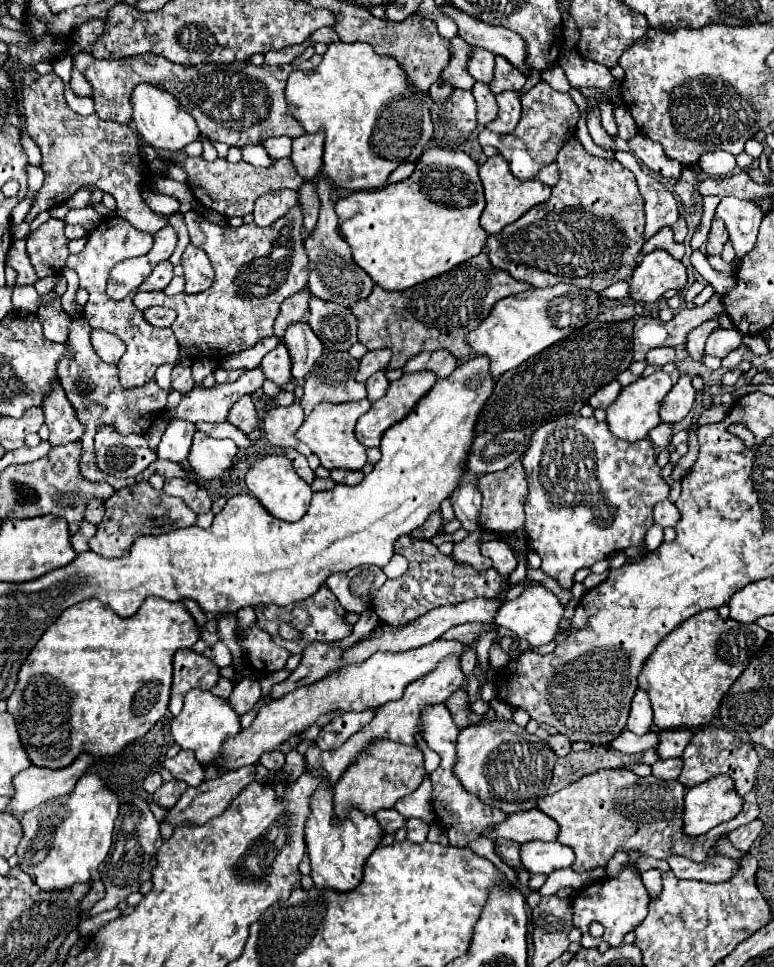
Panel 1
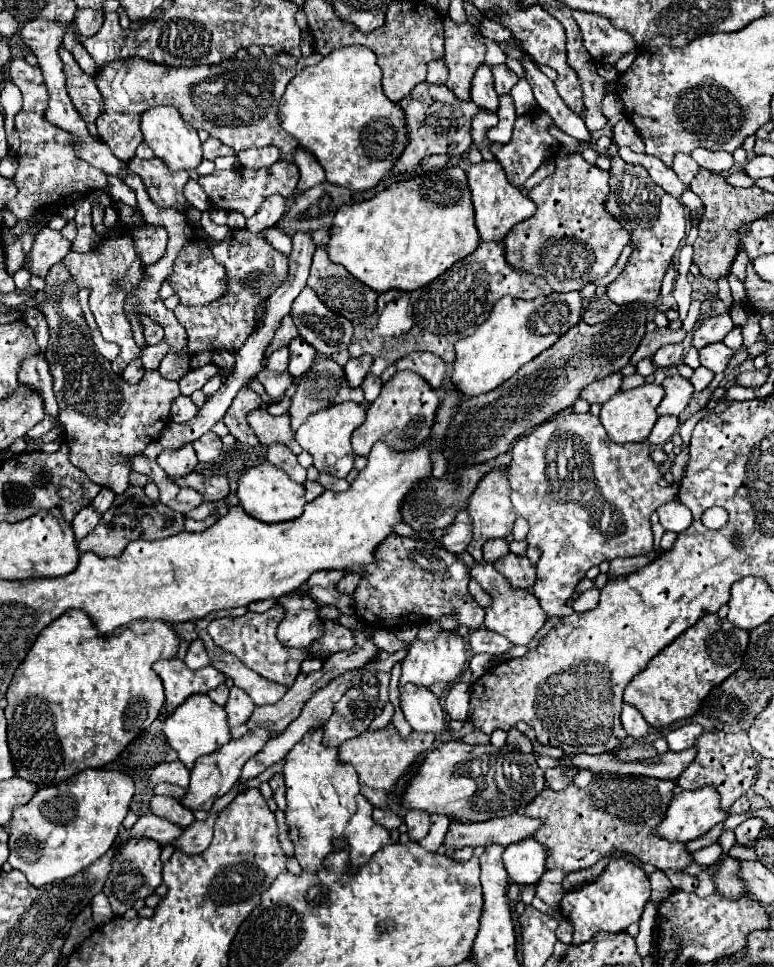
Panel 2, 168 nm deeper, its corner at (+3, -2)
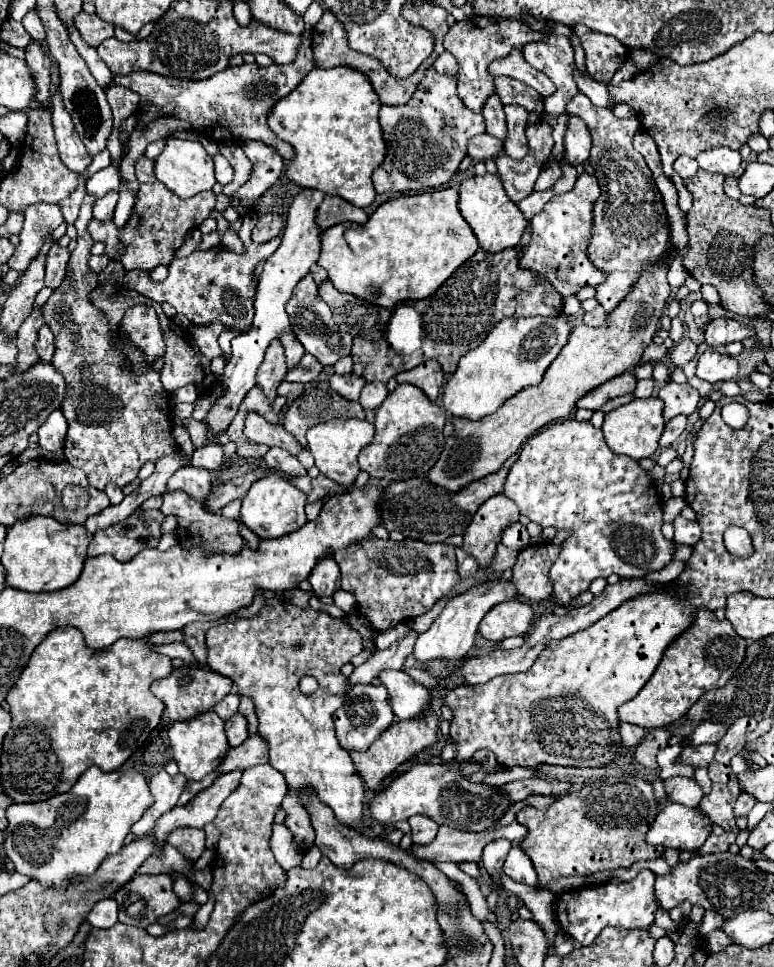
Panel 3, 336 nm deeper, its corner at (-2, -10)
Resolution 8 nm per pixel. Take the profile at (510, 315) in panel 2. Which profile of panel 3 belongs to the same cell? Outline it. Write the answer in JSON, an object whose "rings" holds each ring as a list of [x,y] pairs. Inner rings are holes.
{"rings":[[[530,317],[530,319],[504,319],[490,331],[480,347],[468,351],[450,381],[444,387],[444,409],[454,417],[478,421],[492,415],[518,391],[538,385],[550,363],[558,357],[570,335],[570,317]]]}

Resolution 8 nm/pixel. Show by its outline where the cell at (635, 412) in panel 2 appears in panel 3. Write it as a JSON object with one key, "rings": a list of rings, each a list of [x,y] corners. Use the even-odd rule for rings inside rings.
{"rings":[[[648,397],[648,399],[634,399],[626,405],[620,405],[606,413],[604,417],[604,439],[608,447],[618,453],[618,455],[628,455],[632,459],[644,459],[652,457],[658,449],[658,439],[664,431],[664,419],[662,419],[662,401],[658,397]]]}

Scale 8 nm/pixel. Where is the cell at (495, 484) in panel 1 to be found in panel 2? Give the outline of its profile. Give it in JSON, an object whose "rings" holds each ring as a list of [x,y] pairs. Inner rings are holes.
{"rings":[[[497,467],[493,471],[489,471],[477,485],[477,489],[473,491],[471,499],[469,499],[469,515],[473,519],[473,539],[467,547],[467,551],[473,555],[475,561],[481,561],[483,555],[481,555],[481,547],[487,539],[493,539],[493,537],[507,537],[511,531],[513,531],[513,523],[517,519],[517,513],[513,511],[513,505],[511,505],[511,485],[509,485],[509,479],[507,479],[507,469],[505,467]]]}

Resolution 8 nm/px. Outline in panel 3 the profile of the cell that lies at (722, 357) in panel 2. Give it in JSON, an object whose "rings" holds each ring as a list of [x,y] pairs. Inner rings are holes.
{"rings":[[[706,349],[698,357],[696,375],[708,383],[720,383],[736,379],[738,375],[738,363],[734,357],[720,353],[716,349]]]}

